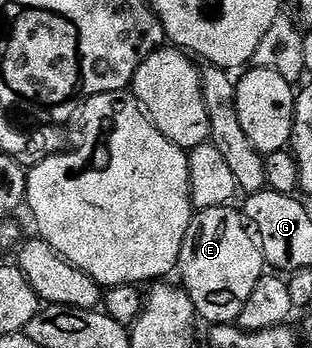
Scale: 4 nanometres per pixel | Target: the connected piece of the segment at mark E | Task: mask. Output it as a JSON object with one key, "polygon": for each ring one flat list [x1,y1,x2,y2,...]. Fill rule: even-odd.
{"polygon":[[233,204,224,207,208,207,195,212,188,227,188,235,184,239,184,247,180,251,180,274,182,273,181,288,192,299,194,312,214,325,229,325,237,322,240,311,244,311,244,303,252,291,256,291,256,283,264,275,264,258,262,246,258,244,251,226,241,212,234,210]]}

